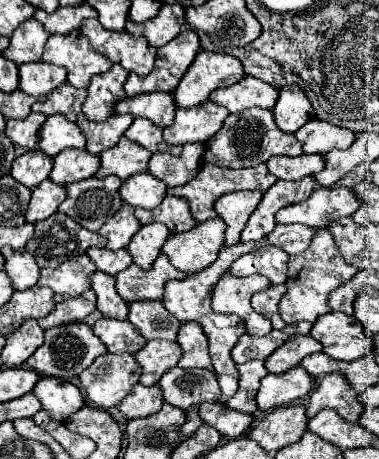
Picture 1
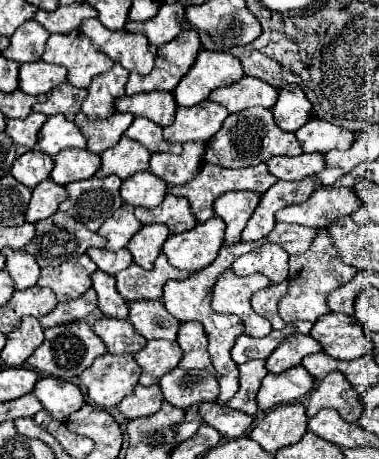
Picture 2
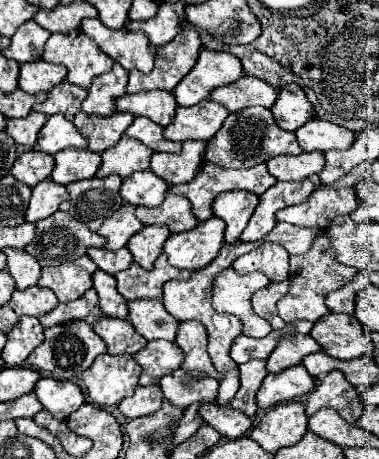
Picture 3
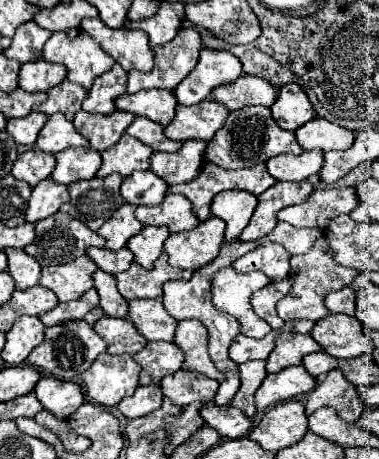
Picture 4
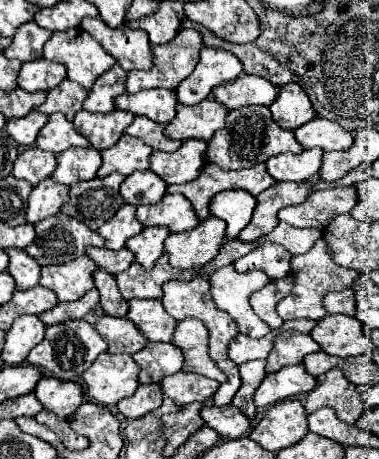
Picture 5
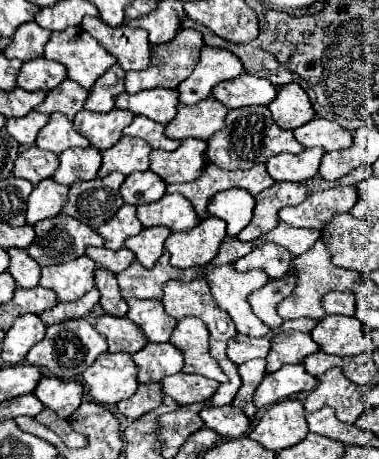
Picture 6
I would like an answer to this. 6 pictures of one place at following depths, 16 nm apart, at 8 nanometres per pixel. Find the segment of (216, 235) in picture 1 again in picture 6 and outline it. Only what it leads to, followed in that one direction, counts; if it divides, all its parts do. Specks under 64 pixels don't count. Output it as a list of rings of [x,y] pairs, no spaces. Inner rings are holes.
[[[208,216],[200,220],[198,226],[186,232],[174,232],[166,240],[166,250],[170,252],[170,264],[176,268],[204,266],[216,254],[226,236],[224,220]]]

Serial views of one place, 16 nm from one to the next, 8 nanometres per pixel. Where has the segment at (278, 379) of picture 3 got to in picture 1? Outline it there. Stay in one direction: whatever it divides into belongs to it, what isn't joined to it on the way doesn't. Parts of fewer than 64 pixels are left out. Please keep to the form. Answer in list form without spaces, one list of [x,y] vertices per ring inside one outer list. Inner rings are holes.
[[[294,366],[282,374],[268,374],[256,394],[258,408],[272,410],[276,406],[288,406],[294,400],[306,396],[312,386],[314,380],[302,366]]]

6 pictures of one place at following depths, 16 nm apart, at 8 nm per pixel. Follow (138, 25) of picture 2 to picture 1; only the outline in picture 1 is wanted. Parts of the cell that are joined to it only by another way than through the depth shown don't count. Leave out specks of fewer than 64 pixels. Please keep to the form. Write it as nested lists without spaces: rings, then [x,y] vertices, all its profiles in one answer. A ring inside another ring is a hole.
[[[162,4],[158,14],[148,22],[126,22],[126,30],[136,36],[144,36],[150,46],[160,48],[184,28],[184,8],[180,4]]]

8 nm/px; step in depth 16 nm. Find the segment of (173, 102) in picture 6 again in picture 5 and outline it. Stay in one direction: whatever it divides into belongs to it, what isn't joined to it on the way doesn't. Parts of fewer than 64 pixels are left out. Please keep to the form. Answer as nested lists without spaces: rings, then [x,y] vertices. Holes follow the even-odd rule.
[[[164,88],[144,90],[138,94],[120,94],[116,98],[116,108],[128,110],[136,116],[146,116],[160,124],[168,124],[176,116],[176,104],[176,92]]]

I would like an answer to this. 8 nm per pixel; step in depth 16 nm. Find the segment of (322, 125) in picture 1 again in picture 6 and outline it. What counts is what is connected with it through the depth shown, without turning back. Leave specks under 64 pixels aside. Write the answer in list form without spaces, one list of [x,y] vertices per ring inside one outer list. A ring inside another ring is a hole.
[[[314,118],[304,126],[296,128],[294,138],[304,148],[320,146],[324,150],[344,150],[352,144],[352,134],[348,130],[344,130],[338,122],[324,118]]]

